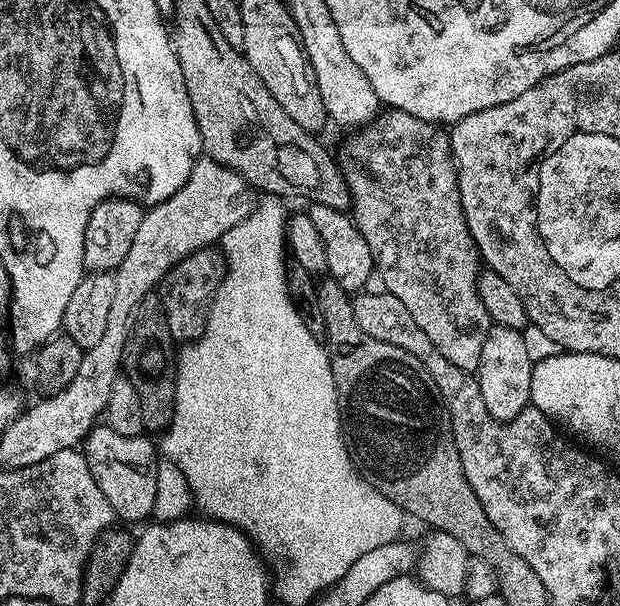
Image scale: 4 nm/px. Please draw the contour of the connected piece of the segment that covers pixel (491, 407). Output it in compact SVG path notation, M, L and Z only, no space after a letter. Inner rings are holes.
M495 325L491 327L482 345L480 363L474 372L482 393L482 401L486 401L486 409L490 417L507 421L518 417L518 413L522 413L522 409L529 406L532 398L530 393L532 365L530 356L526 353L526 341L521 332L509 327Z

